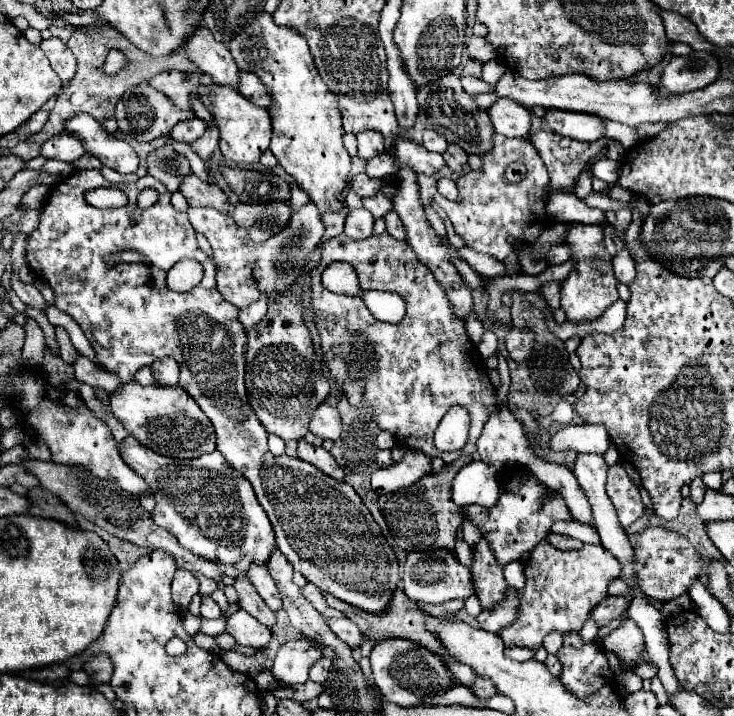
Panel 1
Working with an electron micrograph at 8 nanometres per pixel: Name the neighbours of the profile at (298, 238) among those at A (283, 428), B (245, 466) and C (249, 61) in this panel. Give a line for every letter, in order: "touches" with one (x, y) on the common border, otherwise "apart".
A: touches (279, 295)
B: touches (217, 289)
C: touches (316, 207)

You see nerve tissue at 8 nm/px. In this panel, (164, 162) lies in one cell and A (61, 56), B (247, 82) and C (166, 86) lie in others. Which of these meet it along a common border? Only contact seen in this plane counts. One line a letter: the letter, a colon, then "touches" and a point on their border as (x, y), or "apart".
A: apart
B: apart
C: apart

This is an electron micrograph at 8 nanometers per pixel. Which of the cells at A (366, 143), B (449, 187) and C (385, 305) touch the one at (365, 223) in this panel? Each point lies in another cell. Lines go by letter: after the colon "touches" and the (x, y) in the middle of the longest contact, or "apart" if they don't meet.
A: apart
B: apart
C: apart

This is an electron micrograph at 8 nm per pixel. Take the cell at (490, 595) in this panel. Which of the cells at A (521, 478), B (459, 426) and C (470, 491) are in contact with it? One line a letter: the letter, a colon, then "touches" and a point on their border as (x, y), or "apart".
A: touches (492, 551)
B: apart
C: apart

